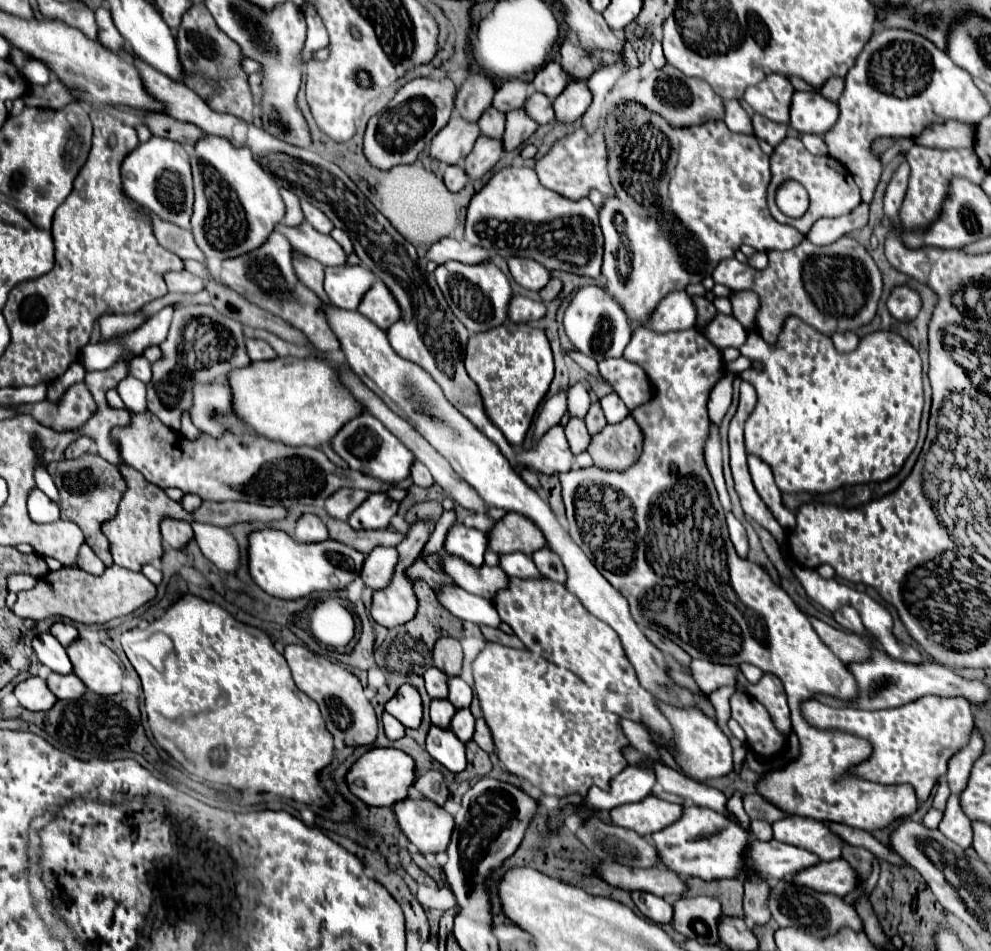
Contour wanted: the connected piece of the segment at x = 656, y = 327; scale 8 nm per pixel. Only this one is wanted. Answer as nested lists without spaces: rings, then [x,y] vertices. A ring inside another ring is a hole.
[[[675,291],[669,293],[661,301],[661,305],[657,305],[653,317],[649,319],[649,325],[645,327],[659,333],[683,331],[695,327],[695,317],[697,317],[697,309],[693,299],[685,291]]]

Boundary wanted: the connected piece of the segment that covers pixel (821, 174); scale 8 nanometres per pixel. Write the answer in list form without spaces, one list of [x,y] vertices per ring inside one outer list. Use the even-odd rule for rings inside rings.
[[[785,137],[785,141],[781,145],[775,147],[775,153],[771,155],[771,185],[769,185],[769,209],[771,215],[783,223],[783,225],[791,225],[801,233],[809,233],[811,225],[821,219],[821,217],[841,217],[851,213],[861,202],[860,190],[857,189],[853,177],[849,175],[849,171],[845,169],[845,165],[841,165],[839,161],[833,161],[833,157],[815,157],[811,155],[805,145],[801,143],[799,137]],[[785,181],[797,181],[801,183],[807,193],[809,193],[809,209],[801,219],[789,219],[787,215],[783,215],[777,205],[775,205],[775,191],[779,189],[779,185],[783,185]]]

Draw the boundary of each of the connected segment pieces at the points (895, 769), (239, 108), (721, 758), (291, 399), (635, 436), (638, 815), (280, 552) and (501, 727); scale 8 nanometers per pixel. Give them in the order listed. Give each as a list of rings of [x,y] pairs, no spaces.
[[[921,697],[897,709],[883,711],[861,711],[861,709],[839,709],[819,701],[803,703],[805,719],[821,729],[843,729],[857,737],[869,739],[873,745],[873,757],[853,769],[855,775],[885,783],[899,785],[911,783],[917,791],[919,801],[925,801],[935,785],[937,775],[947,771],[949,759],[969,743],[969,733],[973,729],[971,707],[961,697]]]
[[[195,3],[183,17],[177,29],[177,53],[183,65],[183,83],[193,89],[211,109],[231,113],[247,123],[253,123],[253,95],[249,91],[247,73],[241,67],[243,53],[235,41],[217,29],[211,13],[203,3]]]
[[[659,703],[659,709],[665,713],[669,723],[673,725],[673,737],[675,737],[675,763],[689,773],[697,781],[713,779],[713,777],[723,777],[733,771],[733,757],[731,757],[731,743],[727,735],[719,729],[719,725],[705,717],[699,707],[689,707],[689,709],[677,709],[669,707],[665,703]]]
[[[277,357],[271,361],[257,361],[245,369],[233,369],[227,375],[233,389],[237,415],[259,435],[283,441],[285,445],[321,447],[365,407],[341,383],[339,373],[321,357]]]
[[[627,415],[617,425],[607,425],[601,433],[593,435],[589,455],[595,467],[605,471],[625,471],[639,461],[643,453],[643,431],[637,421]]]
[[[649,795],[637,803],[627,803],[621,807],[615,807],[611,811],[611,819],[615,825],[633,829],[641,835],[651,835],[655,831],[661,831],[663,827],[677,821],[681,815],[681,805],[667,803],[655,795]]]
[[[263,529],[249,535],[249,573],[265,593],[277,599],[299,599],[313,591],[335,591],[333,577],[339,579],[339,589],[343,589],[361,573],[363,561],[363,553],[331,539],[299,545],[283,531]]]
[[[487,643],[473,661],[473,677],[475,693],[479,697],[485,723],[491,731],[499,763],[511,775],[523,777],[533,787],[541,789],[543,795],[567,797],[577,793],[585,799],[593,785],[607,791],[611,779],[629,765],[623,749],[631,743],[619,725],[619,717],[607,711],[601,699],[593,697],[585,681],[581,681],[575,673],[545,661],[545,657],[537,653]]]

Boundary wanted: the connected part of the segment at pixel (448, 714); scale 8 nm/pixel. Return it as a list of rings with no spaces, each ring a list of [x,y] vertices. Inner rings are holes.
[[[433,699],[431,701],[431,721],[433,721],[433,725],[449,727],[455,711],[457,709],[447,699]]]

